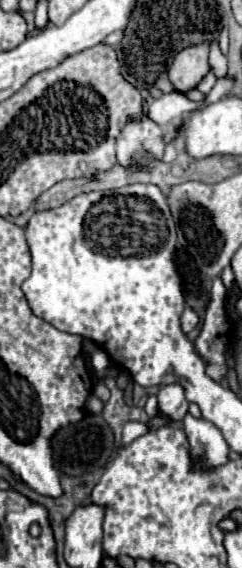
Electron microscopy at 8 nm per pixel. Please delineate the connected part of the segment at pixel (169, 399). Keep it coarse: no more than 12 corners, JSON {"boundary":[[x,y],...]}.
{"boundary":[[165,384],[159,410],[181,422],[187,414],[187,398],[181,384]]}

